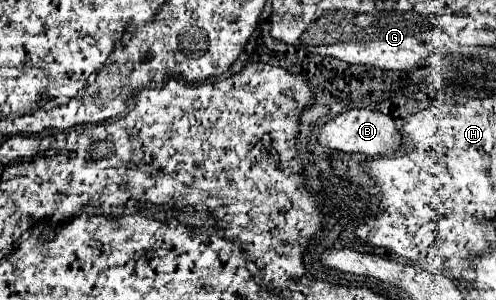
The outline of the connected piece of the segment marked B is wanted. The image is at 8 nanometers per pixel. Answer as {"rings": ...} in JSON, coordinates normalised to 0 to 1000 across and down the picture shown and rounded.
{"rings":[[[710,363],[710,370],[698,370],[698,377],[681,383],[673,403],[653,417],[653,430],[645,437],[645,463],[641,470],[649,483],[681,497],[681,503],[730,510],[730,517],[742,517],[742,523],[790,517],[806,490],[815,490],[815,457],[798,430],[794,397],[774,383],[774,377],[766,377],[766,370],[746,370],[746,363]]]}

